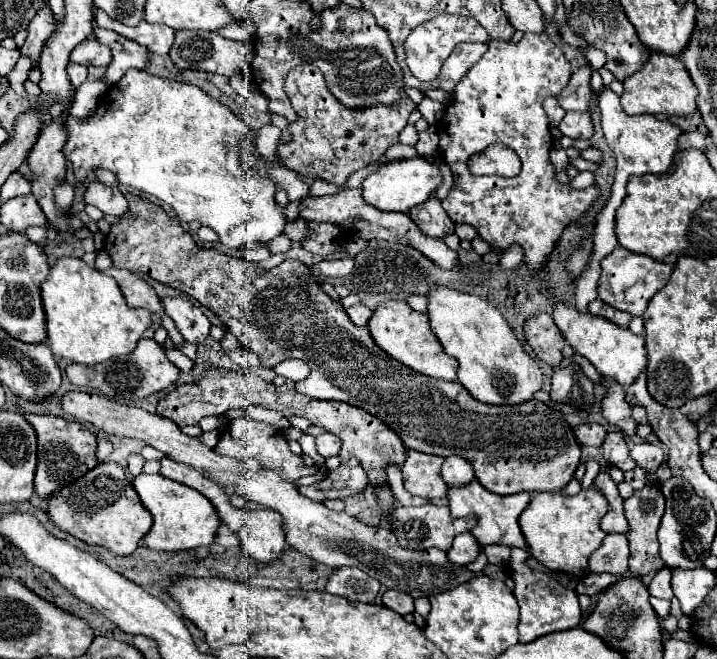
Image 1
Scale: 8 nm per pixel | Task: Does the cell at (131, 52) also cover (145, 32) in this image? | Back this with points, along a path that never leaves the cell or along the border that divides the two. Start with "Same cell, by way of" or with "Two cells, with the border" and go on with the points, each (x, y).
Two cells, with the border (94, 21), (100, 27), (115, 31), (132, 41), (138, 42), (138, 45), (142, 45), (149, 52)

